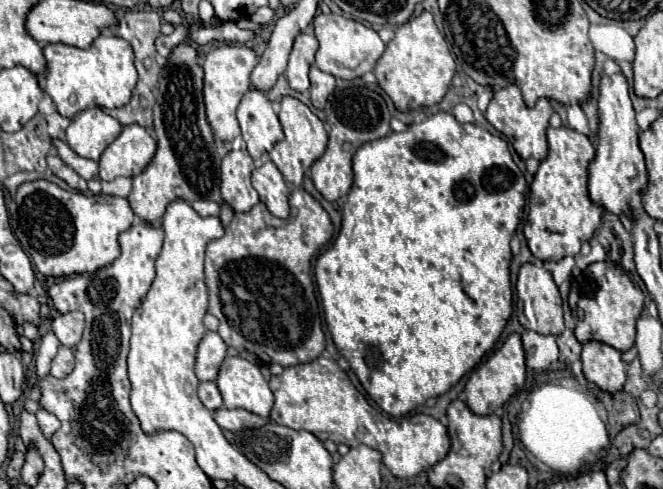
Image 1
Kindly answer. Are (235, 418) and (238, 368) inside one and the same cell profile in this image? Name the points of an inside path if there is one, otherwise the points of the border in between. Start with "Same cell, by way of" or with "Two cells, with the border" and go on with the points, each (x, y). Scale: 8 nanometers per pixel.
Two cells, with the border (224, 406), (228, 409), (247, 409), (248, 411), (250, 411), (250, 413), (255, 413), (260, 417), (269, 419)

